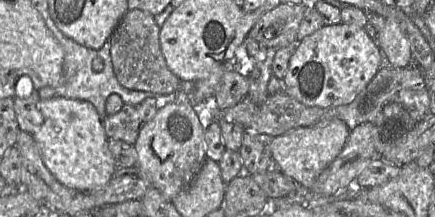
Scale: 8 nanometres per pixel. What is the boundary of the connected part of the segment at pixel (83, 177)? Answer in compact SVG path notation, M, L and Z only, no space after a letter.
M54 97L39 100L37 109L44 121L35 125L30 135L51 174L64 186L82 192L104 187L117 168L108 147L109 138L94 105L85 100Z

